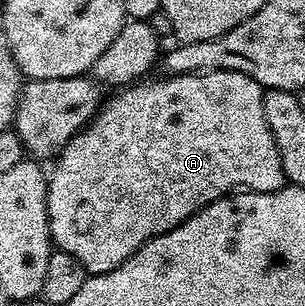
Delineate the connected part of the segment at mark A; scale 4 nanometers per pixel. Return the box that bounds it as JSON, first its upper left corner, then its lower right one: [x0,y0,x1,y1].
[47,71,284,275]

